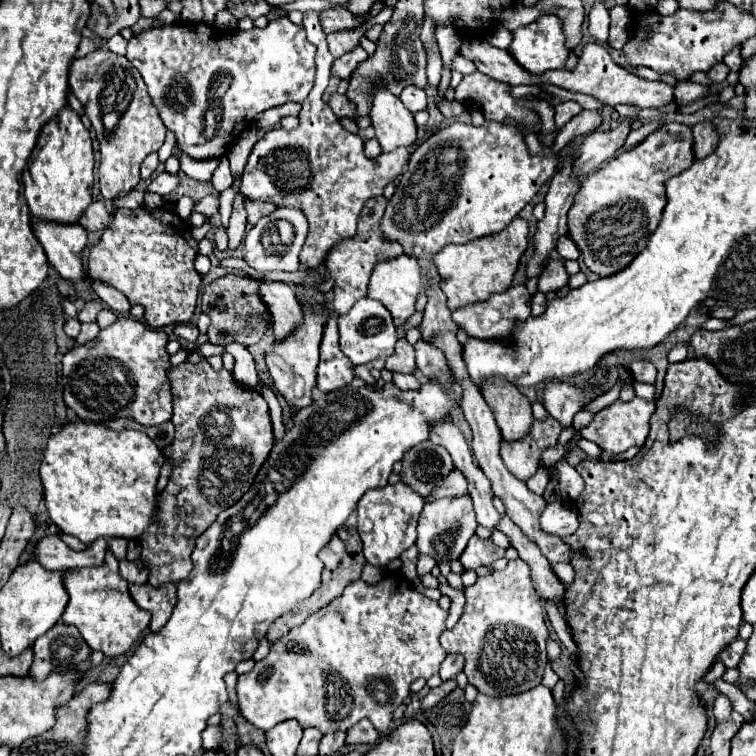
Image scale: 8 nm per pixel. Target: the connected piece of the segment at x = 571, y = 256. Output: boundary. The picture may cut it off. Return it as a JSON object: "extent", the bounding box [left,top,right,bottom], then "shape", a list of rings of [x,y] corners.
{"extent":[556,238,580,260],"shape":[[[562,238],[562,240],[558,240],[556,250],[560,252],[560,256],[562,256],[564,260],[576,260],[576,258],[580,256],[578,250],[574,248],[574,242],[572,242],[570,238]]]}

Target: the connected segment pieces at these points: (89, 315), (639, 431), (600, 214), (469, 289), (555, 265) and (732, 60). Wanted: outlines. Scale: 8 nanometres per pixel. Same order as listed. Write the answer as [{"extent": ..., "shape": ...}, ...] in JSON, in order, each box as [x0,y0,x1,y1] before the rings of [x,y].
[{"extent":[78,300,104,322],"shape":[[[88,300],[84,308],[78,312],[80,322],[96,322],[98,314],[104,310],[104,304],[100,300]]]},{"extent":[580,398,656,454],"shape":[[[634,398],[630,402],[622,402],[622,400],[616,400],[614,404],[606,406],[604,410],[600,410],[594,420],[580,432],[586,440],[592,440],[594,444],[598,444],[604,452],[610,452],[610,454],[620,454],[620,452],[626,452],[628,448],[632,446],[638,446],[642,448],[646,438],[648,438],[648,430],[650,430],[650,418],[656,410],[656,404],[654,402],[646,402],[646,400],[640,400],[640,398]]]},{"extent":[568,124,694,276],"shape":[[[666,124],[638,146],[620,152],[598,172],[582,180],[582,188],[568,212],[570,238],[582,254],[582,262],[598,276],[612,276],[626,268],[654,234],[664,206],[664,182],[694,162],[694,136],[686,124]]]},{"extent":[434,218,528,310],"shape":[[[514,218],[502,232],[478,238],[460,246],[446,246],[434,256],[434,264],[442,278],[442,292],[448,296],[448,308],[456,310],[468,304],[488,300],[492,294],[504,292],[512,286],[520,258],[528,248],[528,220]]]},{"extent":[538,258,568,292],"shape":[[[556,258],[552,262],[548,262],[548,266],[544,268],[540,280],[538,280],[538,290],[540,292],[552,292],[552,290],[560,290],[562,286],[568,284],[568,272],[564,268],[564,260]]]},{"extent":[724,48,742,72],"shape":[[[734,48],[732,52],[728,52],[728,56],[724,58],[724,64],[732,70],[732,72],[738,72],[740,70],[740,64],[742,64],[742,56],[740,56],[740,48]]]}]

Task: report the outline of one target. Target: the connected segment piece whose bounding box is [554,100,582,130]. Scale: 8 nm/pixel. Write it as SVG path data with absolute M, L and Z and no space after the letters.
M568 100L568 102L556 104L554 106L554 112L556 112L556 126L560 130L568 120L572 120L576 114L582 112L582 106L578 102L574 102L574 100Z

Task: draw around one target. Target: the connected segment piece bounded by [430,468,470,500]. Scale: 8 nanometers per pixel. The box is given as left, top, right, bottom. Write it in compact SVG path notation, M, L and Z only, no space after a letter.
M454 468L450 472L450 476L446 476L446 480L442 482L442 486L438 486L430 498L436 500L436 498L442 498L442 496L468 496L468 480L464 476L464 472L460 472L458 468Z

